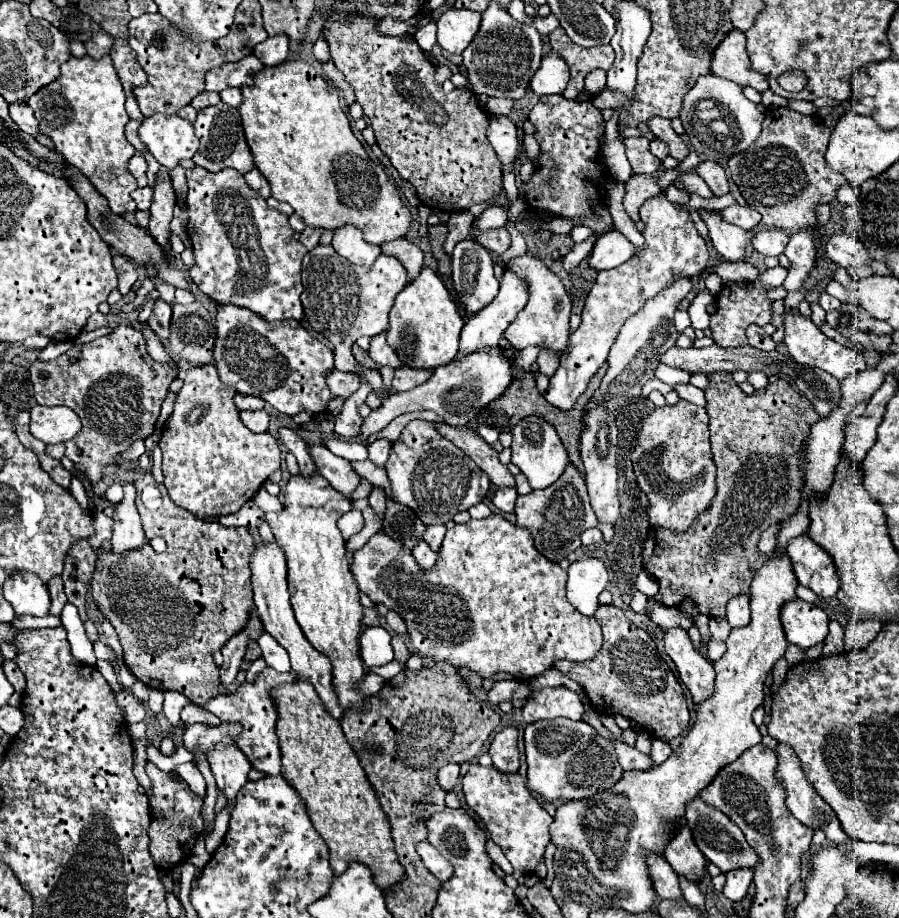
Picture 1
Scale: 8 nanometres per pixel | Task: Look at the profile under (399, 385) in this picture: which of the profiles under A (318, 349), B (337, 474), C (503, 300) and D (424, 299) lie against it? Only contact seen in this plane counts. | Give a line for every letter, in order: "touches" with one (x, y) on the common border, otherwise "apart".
A: apart
B: apart
C: apart
D: touches (416, 369)

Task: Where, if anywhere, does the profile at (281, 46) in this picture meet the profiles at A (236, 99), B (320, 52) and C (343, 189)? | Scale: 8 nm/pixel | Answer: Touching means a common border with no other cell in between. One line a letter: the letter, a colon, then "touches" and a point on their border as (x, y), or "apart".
A: apart
B: apart
C: touches (276, 65)

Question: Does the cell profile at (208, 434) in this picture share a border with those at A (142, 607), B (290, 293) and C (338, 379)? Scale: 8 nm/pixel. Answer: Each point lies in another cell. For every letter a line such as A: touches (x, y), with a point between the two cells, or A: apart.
A: touches (180, 506)
B: apart
C: apart

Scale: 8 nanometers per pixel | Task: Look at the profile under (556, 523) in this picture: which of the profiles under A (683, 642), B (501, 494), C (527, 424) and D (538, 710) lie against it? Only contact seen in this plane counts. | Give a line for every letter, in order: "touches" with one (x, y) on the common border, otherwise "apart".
A: apart
B: touches (515, 503)
C: touches (554, 481)
D: apart

